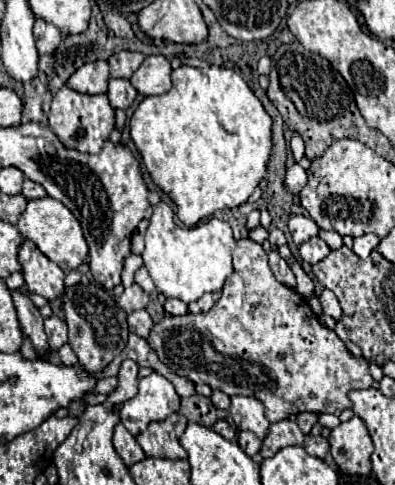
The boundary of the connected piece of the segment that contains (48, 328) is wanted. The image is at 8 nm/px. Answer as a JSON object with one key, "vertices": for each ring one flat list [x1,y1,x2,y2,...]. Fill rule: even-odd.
{"vertices":[[57,316,45,320,45,334,53,350,59,350,63,344,67,344,67,324]]}

